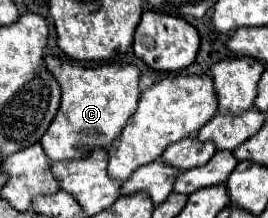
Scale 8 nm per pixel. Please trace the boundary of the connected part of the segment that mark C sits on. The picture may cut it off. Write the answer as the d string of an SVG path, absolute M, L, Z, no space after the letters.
M53 55L45 57L49 71L61 85L61 107L45 131L41 145L51 163L87 157L95 147L111 147L123 131L127 119L135 113L139 101L139 69L131 63L105 63L83 67L79 63L61 61Z

